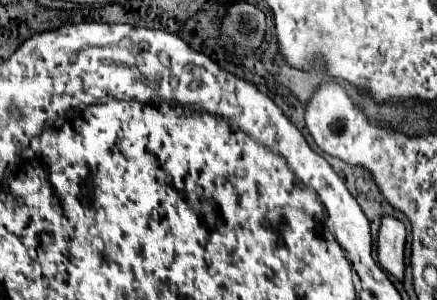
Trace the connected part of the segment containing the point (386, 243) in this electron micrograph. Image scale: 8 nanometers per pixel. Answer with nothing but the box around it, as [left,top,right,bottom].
[377,214,405,278]

